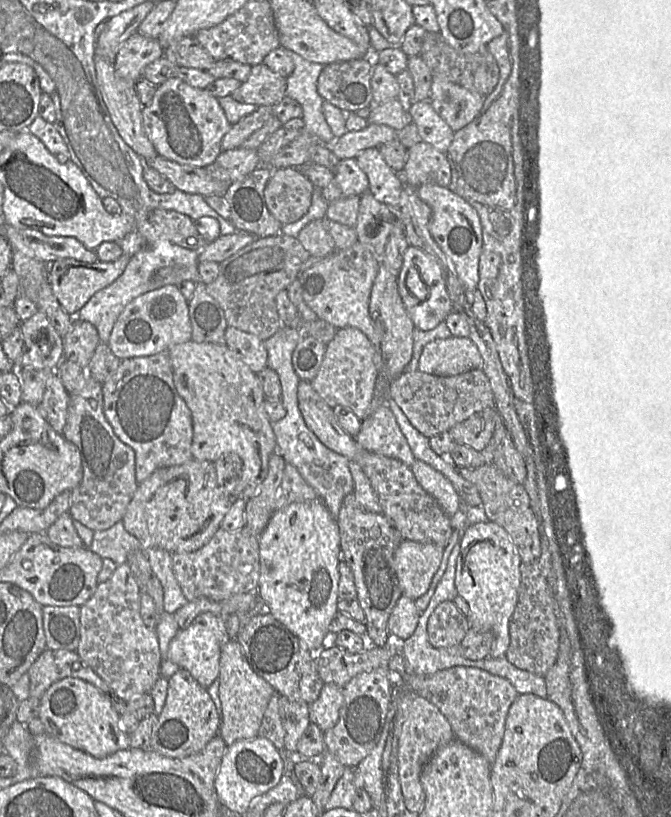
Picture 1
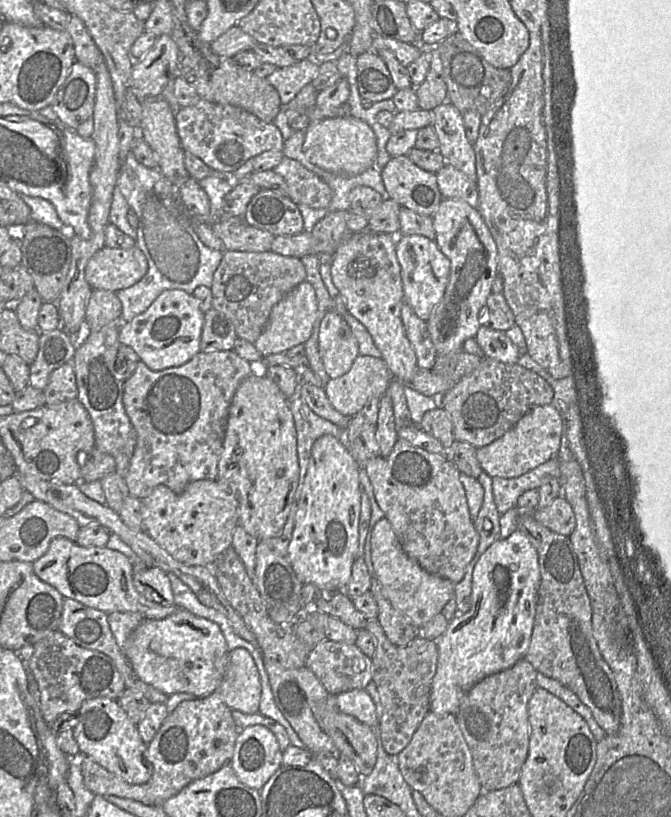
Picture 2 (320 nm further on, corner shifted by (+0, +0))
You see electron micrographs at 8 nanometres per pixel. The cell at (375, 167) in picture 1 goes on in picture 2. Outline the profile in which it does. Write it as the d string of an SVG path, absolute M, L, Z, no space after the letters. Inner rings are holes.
M407 155L393 157L381 170L390 199L417 214L433 216L443 196L436 173L428 172Z

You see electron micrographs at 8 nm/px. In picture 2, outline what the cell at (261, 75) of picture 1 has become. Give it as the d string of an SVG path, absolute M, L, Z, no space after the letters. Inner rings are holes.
M305 59L291 66L278 67L266 79L278 91L282 105L287 105L317 76L319 66L320 63Z

